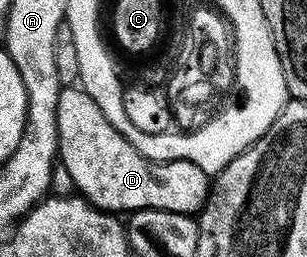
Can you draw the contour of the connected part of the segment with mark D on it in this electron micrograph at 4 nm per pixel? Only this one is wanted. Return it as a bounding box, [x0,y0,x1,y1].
[57,87,212,215]

